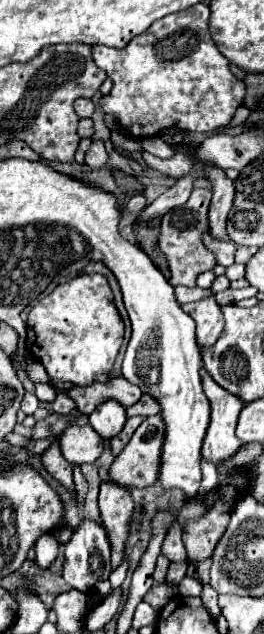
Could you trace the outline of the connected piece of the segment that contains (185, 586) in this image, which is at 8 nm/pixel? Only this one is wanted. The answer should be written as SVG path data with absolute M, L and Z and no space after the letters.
M185 576L180 583L180 594L184 597L200 597L202 592L201 582L193 577Z

